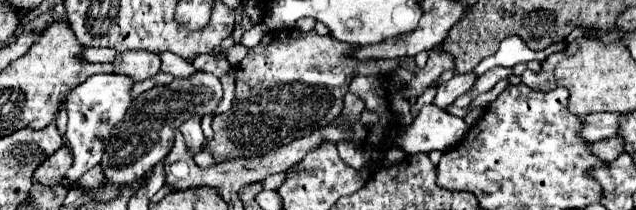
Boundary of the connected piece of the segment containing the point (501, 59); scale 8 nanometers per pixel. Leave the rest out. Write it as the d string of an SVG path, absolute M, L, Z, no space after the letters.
M508 36L506 40L500 42L500 48L494 56L488 56L484 58L476 68L474 72L476 74L484 74L486 70L494 68L494 66L516 66L518 63L528 62L532 60L545 60L552 52L558 52L558 50L564 50L562 42L558 44L552 44L540 52L536 52L528 48L523 40L520 40L520 36Z

